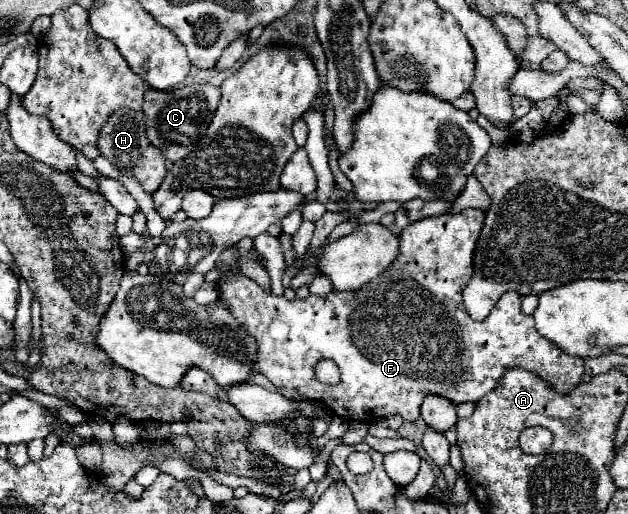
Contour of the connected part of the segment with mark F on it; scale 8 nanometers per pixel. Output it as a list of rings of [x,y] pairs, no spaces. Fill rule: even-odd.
[[[468,208],[460,214],[440,214],[440,216],[432,216],[432,218],[424,218],[420,222],[414,222],[412,226],[404,228],[404,232],[400,234],[400,254],[396,258],[396,264],[388,266],[388,270],[384,272],[384,276],[380,276],[378,280],[364,285],[364,288],[360,288],[358,292],[330,292],[326,298],[318,298],[318,296],[310,296],[308,300],[286,300],[286,298],[278,298],[274,294],[266,294],[254,280],[246,278],[240,270],[238,270],[238,250],[236,248],[228,248],[220,254],[218,258],[218,264],[226,264],[230,266],[230,274],[226,278],[222,278],[218,284],[220,284],[220,296],[230,304],[230,310],[232,314],[236,314],[236,318],[240,320],[240,324],[256,336],[256,340],[260,342],[260,358],[258,358],[258,366],[260,366],[260,372],[278,388],[292,388],[292,390],[298,390],[300,394],[304,394],[308,400],[314,400],[314,402],[320,402],[324,406],[328,406],[336,416],[340,416],[342,420],[348,420],[348,422],[374,422],[374,420],[380,420],[380,418],[388,418],[392,414],[400,414],[404,420],[408,422],[414,422],[420,418],[420,406],[422,406],[422,400],[426,396],[442,396],[446,400],[450,400],[452,404],[462,404],[462,402],[470,402],[470,404],[478,404],[480,398],[484,394],[488,394],[492,388],[496,388],[502,372],[510,366],[526,366],[530,372],[538,374],[544,382],[548,382],[548,386],[552,390],[556,390],[558,394],[568,394],[572,392],[580,382],[582,382],[582,374],[584,374],[584,360],[582,358],[564,358],[564,354],[560,354],[560,350],[556,350],[556,346],[552,346],[552,342],[544,342],[544,338],[540,338],[540,334],[536,334],[536,328],[534,328],[534,318],[532,316],[526,316],[522,310],[520,310],[520,304],[522,304],[522,296],[518,292],[506,292],[500,296],[500,300],[496,302],[496,306],[492,308],[490,316],[482,322],[474,322],[466,308],[460,310],[462,306],[462,288],[468,284],[470,276],[472,276],[472,266],[474,266],[474,250],[476,250],[476,242],[478,242],[478,236],[480,236],[480,230],[484,226],[484,212],[482,210],[476,210],[476,208]],[[320,360],[332,360],[336,362],[336,366],[340,368],[340,374],[342,374],[342,380],[336,384],[336,386],[328,386],[328,384],[322,384],[316,374],[314,374],[314,366],[316,362]]]

